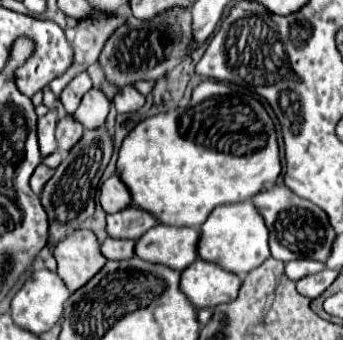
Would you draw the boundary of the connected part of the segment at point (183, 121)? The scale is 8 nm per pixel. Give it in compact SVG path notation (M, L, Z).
M216 80L202 82L188 108L176 108L142 120L122 142L116 172L130 190L132 202L150 212L160 224L166 226L192 226L198 228L208 214L220 204L246 202L262 190L264 184L274 184L280 176L280 156L274 122L268 112L252 94L236 90L234 84Z

